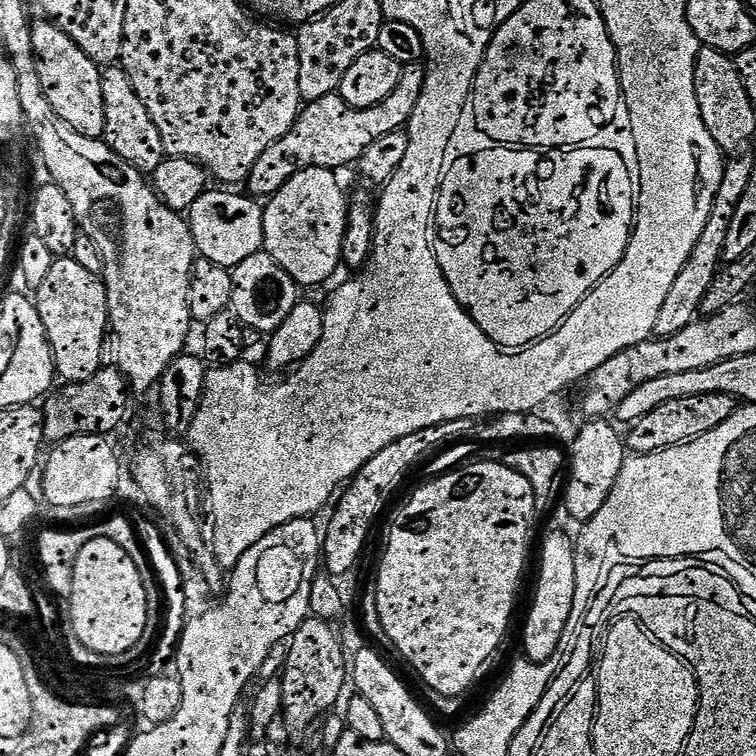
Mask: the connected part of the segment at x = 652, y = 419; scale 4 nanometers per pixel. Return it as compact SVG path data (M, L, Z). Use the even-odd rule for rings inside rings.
M702 394L694 398L678 398L674 402L666 402L666 406L658 406L658 410L650 410L646 418L635 421L628 434L626 432L626 448L629 453L645 456L651 452L660 452L663 448L673 448L679 444L688 444L694 438L722 426L726 418L738 410L738 402L732 396L722 394Z

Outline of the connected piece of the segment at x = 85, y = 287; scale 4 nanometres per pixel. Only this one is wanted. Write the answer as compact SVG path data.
M74 258L53 259L50 274L42 286L34 289L34 303L46 330L56 375L65 385L81 384L100 371L104 356L104 335L110 332L108 323L108 295L104 281L89 272Z

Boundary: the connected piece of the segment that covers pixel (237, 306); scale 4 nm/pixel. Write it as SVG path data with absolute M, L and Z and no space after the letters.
M255 252L246 262L238 262L238 266L231 269L232 273L232 302L231 311L245 329L253 328L256 332L271 334L290 318L290 310L301 303L301 289L294 278L274 262L269 252Z

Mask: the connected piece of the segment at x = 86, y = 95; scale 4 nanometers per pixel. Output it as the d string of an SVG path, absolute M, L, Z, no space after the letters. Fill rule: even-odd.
M43 18L37 21L32 24L32 41L44 97L54 114L66 122L66 126L91 140L101 139L106 122L106 110L102 102L101 65L95 64L57 24Z

